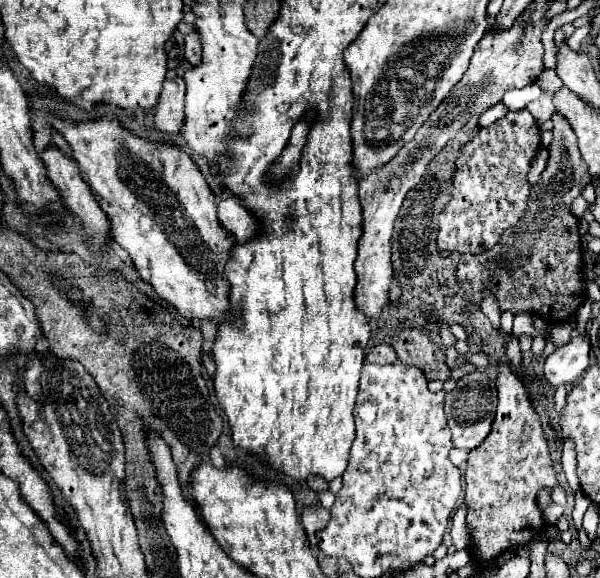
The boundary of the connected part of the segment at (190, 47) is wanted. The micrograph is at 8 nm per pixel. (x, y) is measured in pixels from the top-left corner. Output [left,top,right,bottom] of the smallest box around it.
[184,33,202,65]

